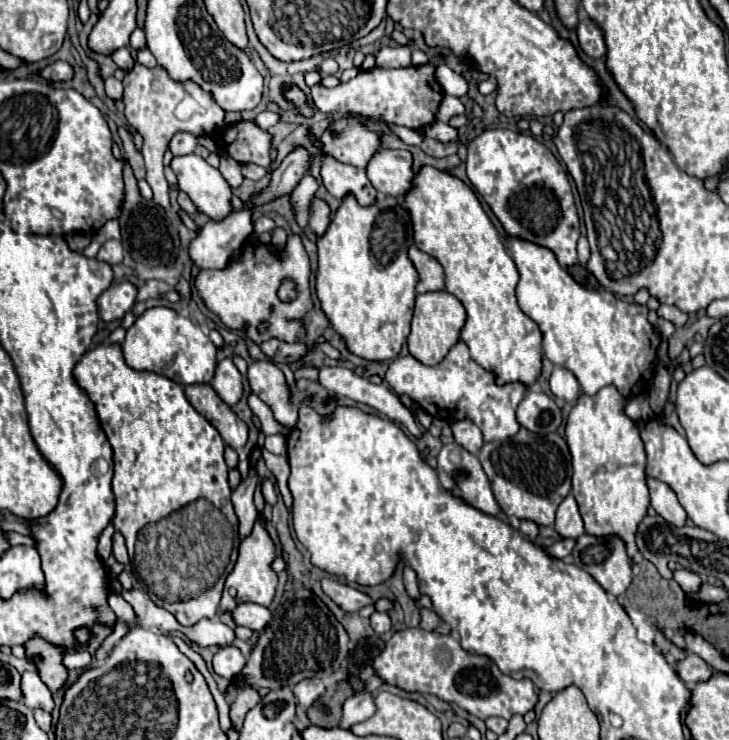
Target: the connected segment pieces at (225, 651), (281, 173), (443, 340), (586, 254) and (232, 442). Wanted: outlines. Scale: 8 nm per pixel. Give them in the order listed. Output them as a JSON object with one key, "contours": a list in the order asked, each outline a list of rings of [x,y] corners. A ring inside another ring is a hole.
{"contours":[[[[221,647],[219,653],[213,657],[213,667],[215,673],[219,673],[225,679],[233,679],[235,675],[241,673],[241,669],[245,667],[247,657],[237,649],[237,647]]],[[[297,149],[297,151],[289,153],[287,159],[273,173],[271,187],[265,193],[261,193],[255,201],[257,203],[267,203],[275,195],[291,193],[297,187],[297,183],[301,181],[301,177],[305,175],[307,167],[309,167],[309,155],[303,149]]],[[[435,291],[435,293],[417,295],[413,321],[411,321],[411,333],[407,337],[409,353],[423,365],[437,365],[449,353],[449,349],[459,341],[459,333],[463,325],[465,325],[465,309],[461,301],[453,297],[451,293]]],[[[581,235],[577,243],[578,261],[582,266],[586,266],[590,258],[589,243],[584,235]]],[[[187,385],[185,395],[191,405],[219,431],[225,445],[241,449],[247,443],[247,425],[231,411],[227,403],[219,399],[211,385]]]]}

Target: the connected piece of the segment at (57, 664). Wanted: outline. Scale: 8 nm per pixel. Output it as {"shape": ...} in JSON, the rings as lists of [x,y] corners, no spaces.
{"shape":[[[31,639],[27,645],[27,659],[31,661],[33,657],[41,657],[37,661],[37,669],[39,669],[39,677],[41,681],[51,689],[57,691],[65,685],[67,679],[67,669],[63,667],[63,655],[65,649],[63,647],[55,647],[43,639]]]}

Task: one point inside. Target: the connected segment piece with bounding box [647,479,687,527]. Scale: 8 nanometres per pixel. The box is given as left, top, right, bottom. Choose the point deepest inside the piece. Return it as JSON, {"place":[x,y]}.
{"place":[663,498]}

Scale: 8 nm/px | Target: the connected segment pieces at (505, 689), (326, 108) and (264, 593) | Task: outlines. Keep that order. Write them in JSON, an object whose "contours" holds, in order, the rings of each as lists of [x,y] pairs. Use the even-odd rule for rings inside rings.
{"contours":[[[[421,627],[397,631],[385,645],[385,649],[375,657],[373,671],[383,683],[397,685],[413,693],[429,693],[441,701],[455,703],[469,715],[479,719],[525,715],[537,703],[537,693],[529,679],[513,679],[499,671],[499,667],[483,655],[467,653],[461,649],[459,641],[451,635],[439,635],[435,631],[425,631]],[[411,649],[419,649],[411,655]]],[[[433,63],[421,67],[405,67],[405,69],[381,69],[375,67],[371,71],[359,73],[355,79],[337,85],[333,89],[313,85],[311,87],[313,103],[323,113],[341,113],[341,115],[359,115],[365,119],[381,119],[397,125],[405,125],[409,129],[427,127],[435,121],[435,113],[443,99],[443,91],[435,79]]],[[[255,521],[255,527],[253,527],[251,535],[243,537],[243,541],[241,541],[239,559],[237,559],[237,565],[235,565],[233,573],[225,581],[223,599],[221,599],[219,609],[223,613],[231,613],[235,609],[235,605],[247,603],[247,601],[261,603],[261,605],[271,605],[271,601],[275,597],[275,589],[277,589],[277,573],[271,567],[273,561],[275,561],[275,543],[273,543],[271,535],[267,533],[265,525],[261,521]]]]}

